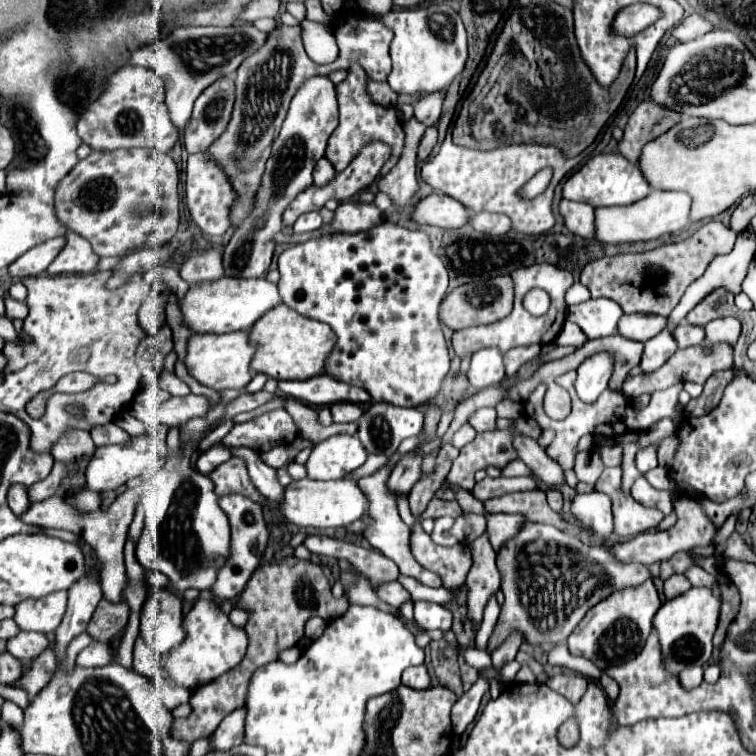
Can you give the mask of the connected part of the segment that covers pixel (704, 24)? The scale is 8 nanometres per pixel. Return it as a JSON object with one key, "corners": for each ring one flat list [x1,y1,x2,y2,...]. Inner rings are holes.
{"corners":[[691,14,687,18,683,18,675,28,673,28,673,38,677,42,687,42,693,40,705,32,709,32,713,26,699,14]]}

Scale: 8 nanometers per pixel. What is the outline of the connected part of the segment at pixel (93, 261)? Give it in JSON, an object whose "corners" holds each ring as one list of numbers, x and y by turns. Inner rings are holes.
{"corners":[[69,232,67,236,65,250,49,264,47,272,49,274,91,274,97,270,99,256,93,252,91,244,85,242,75,232]]}

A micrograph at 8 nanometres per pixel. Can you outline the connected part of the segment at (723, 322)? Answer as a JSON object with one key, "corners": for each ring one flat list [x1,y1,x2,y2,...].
{"corners":[[725,316,725,318,717,318,713,322,709,322,705,326,705,340,703,340,703,348,711,350,713,346,725,342,735,346,739,334,741,334,741,322,733,316]]}

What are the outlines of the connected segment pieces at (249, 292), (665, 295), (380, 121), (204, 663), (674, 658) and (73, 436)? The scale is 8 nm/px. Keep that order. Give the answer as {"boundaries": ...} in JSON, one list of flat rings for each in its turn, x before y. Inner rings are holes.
{"boundaries":[[[221,276,213,282,199,282,191,284,183,298,177,298,179,310,183,314,183,324,193,332,235,332,235,330,249,330,261,314,271,310,273,306,281,304,277,294,277,286,267,282,265,278,233,278]],[[709,220,703,224,693,236,667,244,661,248,655,248,645,254,617,254,617,256,605,256,599,260,589,262,581,270,581,284,585,284,591,292,593,298,609,298,615,300,625,314,659,314,659,316,669,316,671,310,679,304,685,288,697,280,711,258,719,254,727,254,733,250,733,244,737,240,737,234,729,230,721,220],[647,264,653,264,667,274,663,276,645,276,643,270]],[[351,66,349,68,349,76,337,84,337,100,339,100,339,126,335,128,335,132,329,138,329,146,325,150,325,158,333,164,333,168,337,172,345,170,351,160,361,152,361,148,369,142,383,142,391,148,391,158,383,164,381,174,387,174,399,160,399,154,403,150,403,128,401,128,401,120,397,116,395,108,385,108,385,106,377,106,367,92,367,76,365,70,361,70,359,66]],[[197,598,193,602,191,610,183,618,183,628,185,628,185,640,173,650,169,650,165,658,161,658,161,668,167,672,167,678,171,682,191,692,197,690,199,686,217,680,221,674,237,666,243,660,249,646,245,628,233,626,229,614,221,610,219,602,209,598]],[[695,586,689,592,673,600,667,600,659,608,659,612,653,618,653,628,659,636,663,666,667,674,679,674,687,664,705,666,709,662,713,650,711,638,717,628,719,608,721,608,721,600,715,598,709,588,695,588]],[[67,428,61,438,51,446,51,454,55,460,77,460,79,456,91,456,95,452,95,444,87,430]]]}

